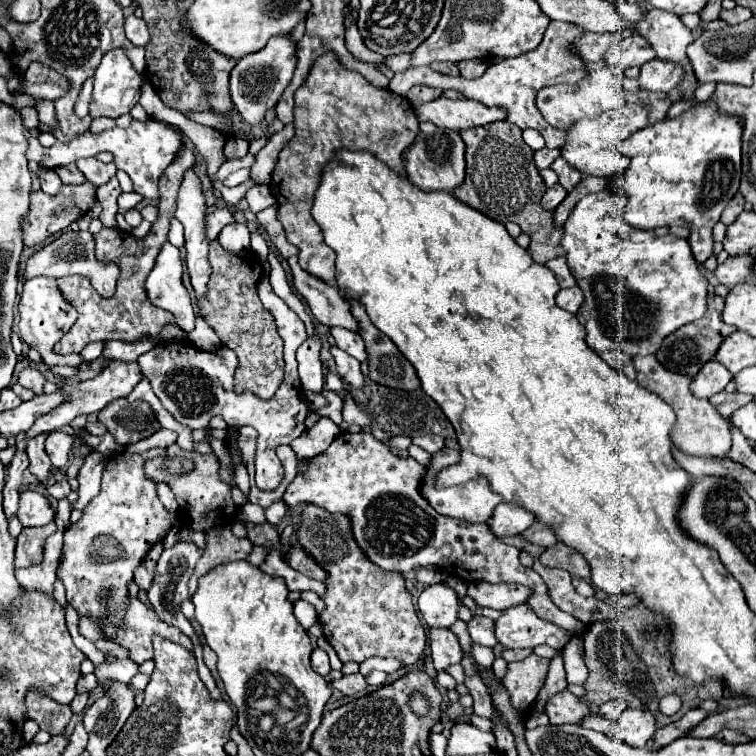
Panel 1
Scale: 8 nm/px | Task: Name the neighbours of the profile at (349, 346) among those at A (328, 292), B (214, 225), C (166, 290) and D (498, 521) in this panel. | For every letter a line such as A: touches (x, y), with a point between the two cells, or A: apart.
A: touches (345, 328)
B: apart
C: apart
D: apart

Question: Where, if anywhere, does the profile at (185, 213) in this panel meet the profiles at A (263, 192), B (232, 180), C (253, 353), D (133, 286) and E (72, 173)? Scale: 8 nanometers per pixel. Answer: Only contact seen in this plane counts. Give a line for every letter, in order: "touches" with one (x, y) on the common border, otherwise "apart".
A: apart
B: apart
C: touches (210, 269)
D: touches (178, 190)
E: apart

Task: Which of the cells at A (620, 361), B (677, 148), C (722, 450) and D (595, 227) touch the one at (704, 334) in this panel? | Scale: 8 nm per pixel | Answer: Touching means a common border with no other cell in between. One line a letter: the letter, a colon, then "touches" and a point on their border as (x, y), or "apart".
A: apart
B: apart
C: touches (669, 369)
D: touches (684, 324)

